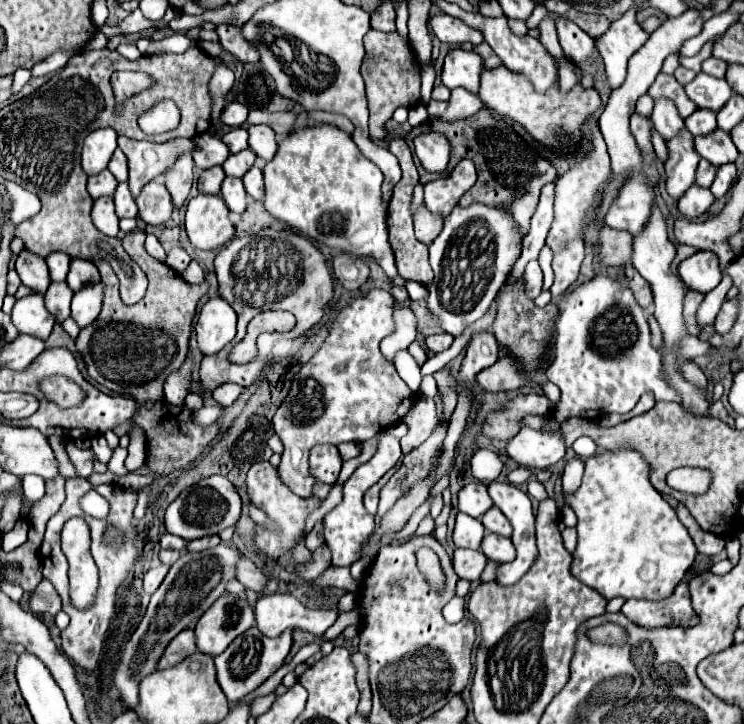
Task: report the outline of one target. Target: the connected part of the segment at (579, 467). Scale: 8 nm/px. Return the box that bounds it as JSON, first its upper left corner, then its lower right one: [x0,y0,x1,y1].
[562,456,584,494]

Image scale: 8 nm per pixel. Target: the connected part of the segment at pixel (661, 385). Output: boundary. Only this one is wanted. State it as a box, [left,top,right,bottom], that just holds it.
[546,274,682,424]

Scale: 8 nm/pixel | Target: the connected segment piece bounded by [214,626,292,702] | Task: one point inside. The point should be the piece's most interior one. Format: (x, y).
(251, 659)

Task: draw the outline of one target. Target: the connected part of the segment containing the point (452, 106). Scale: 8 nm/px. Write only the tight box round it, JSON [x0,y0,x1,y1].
[428,88,484,120]

